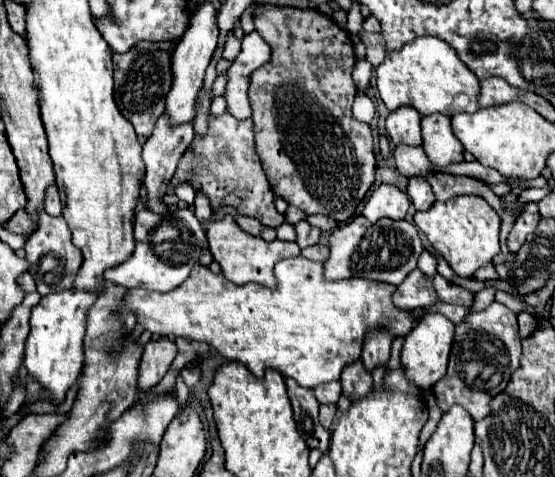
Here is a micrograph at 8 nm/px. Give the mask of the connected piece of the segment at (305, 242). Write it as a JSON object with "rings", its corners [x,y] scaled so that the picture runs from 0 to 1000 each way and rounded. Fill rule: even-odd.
{"rings":[[[544,461],[544,465],[537,465],[533,470],[533,512],[541,516],[541,520],[555,520],[555,516],[566,516],[566,512],[573,512],[573,499],[577,499],[577,478],[566,478],[566,474],[559,474],[551,461]]]}

